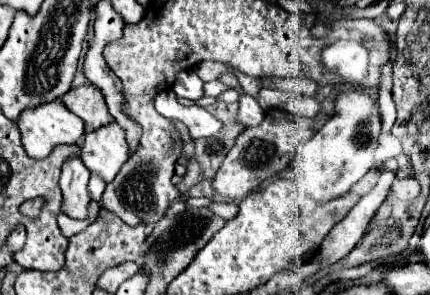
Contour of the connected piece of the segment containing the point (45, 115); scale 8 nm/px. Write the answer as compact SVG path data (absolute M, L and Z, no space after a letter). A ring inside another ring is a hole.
M60 101L24 109L16 125L26 153L34 159L44 159L58 143L80 143L84 135L84 121L70 113Z

